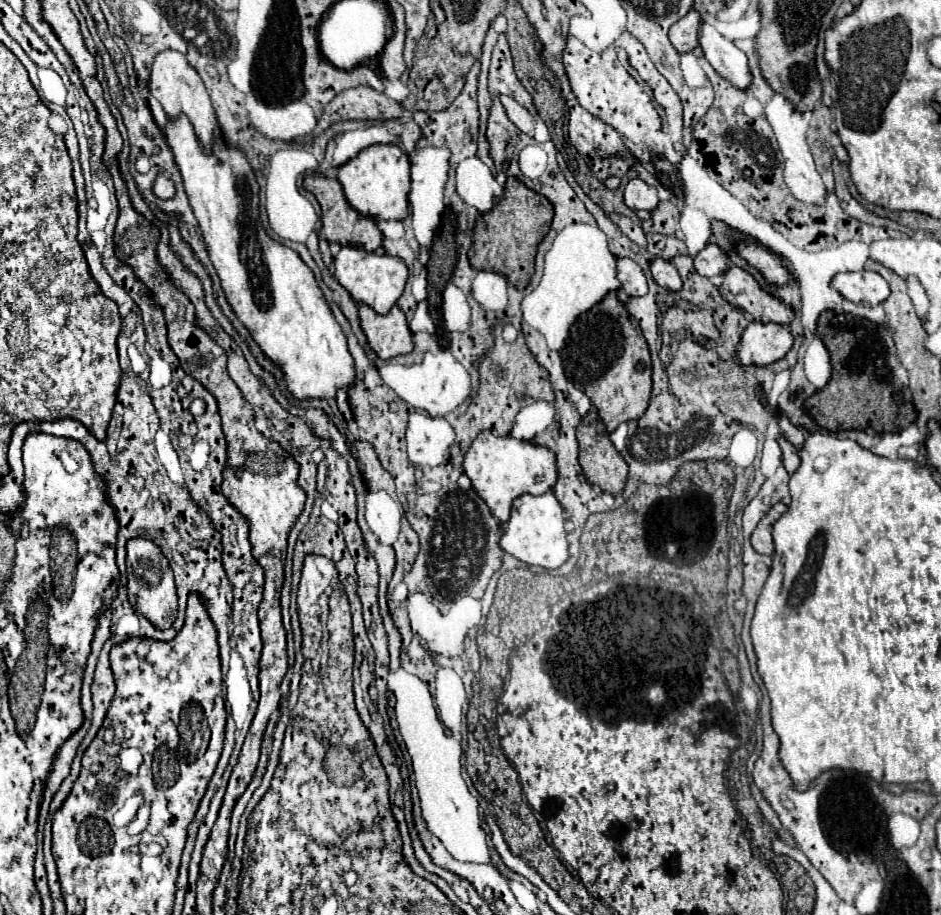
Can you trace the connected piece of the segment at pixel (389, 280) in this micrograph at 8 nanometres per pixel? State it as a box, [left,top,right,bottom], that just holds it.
[333,247,407,315]

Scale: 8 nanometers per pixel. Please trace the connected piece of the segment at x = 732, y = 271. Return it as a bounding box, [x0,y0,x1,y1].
[719,267,793,325]

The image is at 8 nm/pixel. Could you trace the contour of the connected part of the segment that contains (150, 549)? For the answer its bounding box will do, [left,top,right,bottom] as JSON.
[127,537,177,629]

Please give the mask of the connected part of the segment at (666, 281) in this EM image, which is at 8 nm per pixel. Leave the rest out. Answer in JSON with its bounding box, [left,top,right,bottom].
[651,257,681,291]

